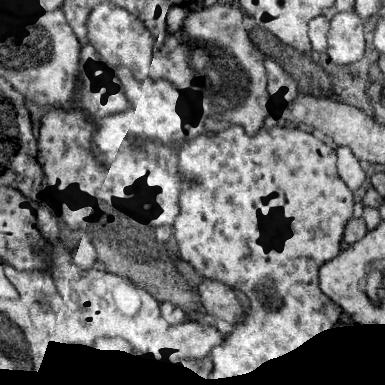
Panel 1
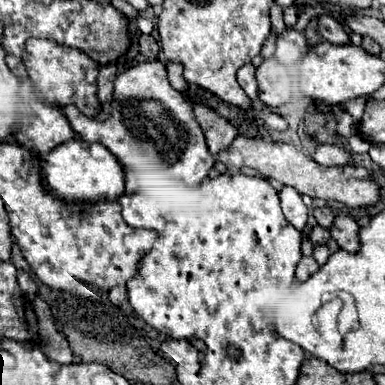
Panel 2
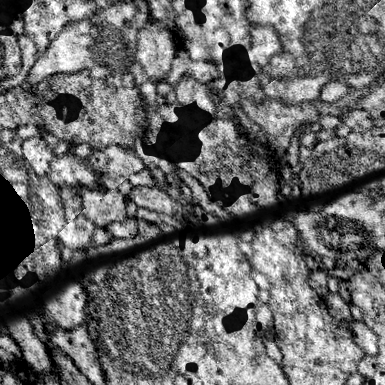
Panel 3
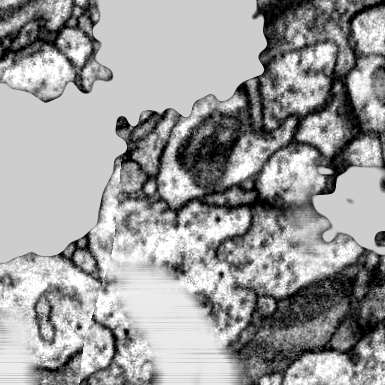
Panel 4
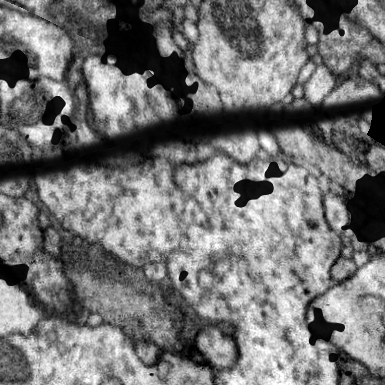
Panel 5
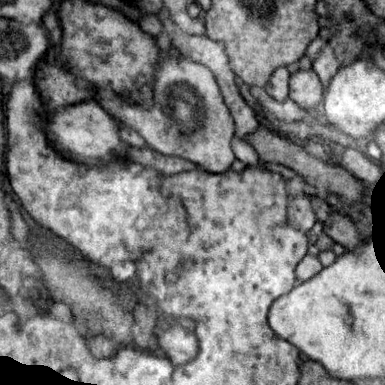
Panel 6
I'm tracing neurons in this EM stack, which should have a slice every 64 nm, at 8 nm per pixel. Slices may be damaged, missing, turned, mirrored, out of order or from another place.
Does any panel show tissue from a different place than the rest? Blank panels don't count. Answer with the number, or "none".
3

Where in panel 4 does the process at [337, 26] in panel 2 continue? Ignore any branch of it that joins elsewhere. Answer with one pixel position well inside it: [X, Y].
[29, 32]

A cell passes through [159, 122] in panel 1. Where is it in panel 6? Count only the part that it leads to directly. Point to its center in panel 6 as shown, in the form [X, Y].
[82, 131]

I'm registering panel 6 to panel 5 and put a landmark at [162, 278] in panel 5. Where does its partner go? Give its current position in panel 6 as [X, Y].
[128, 276]

